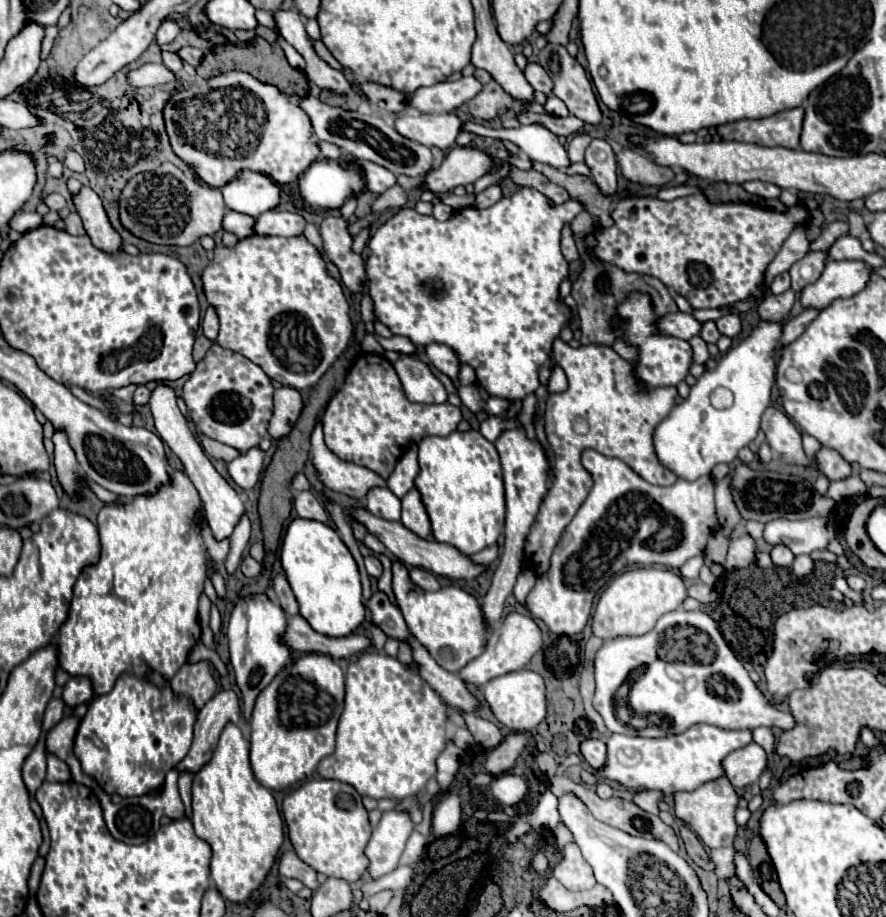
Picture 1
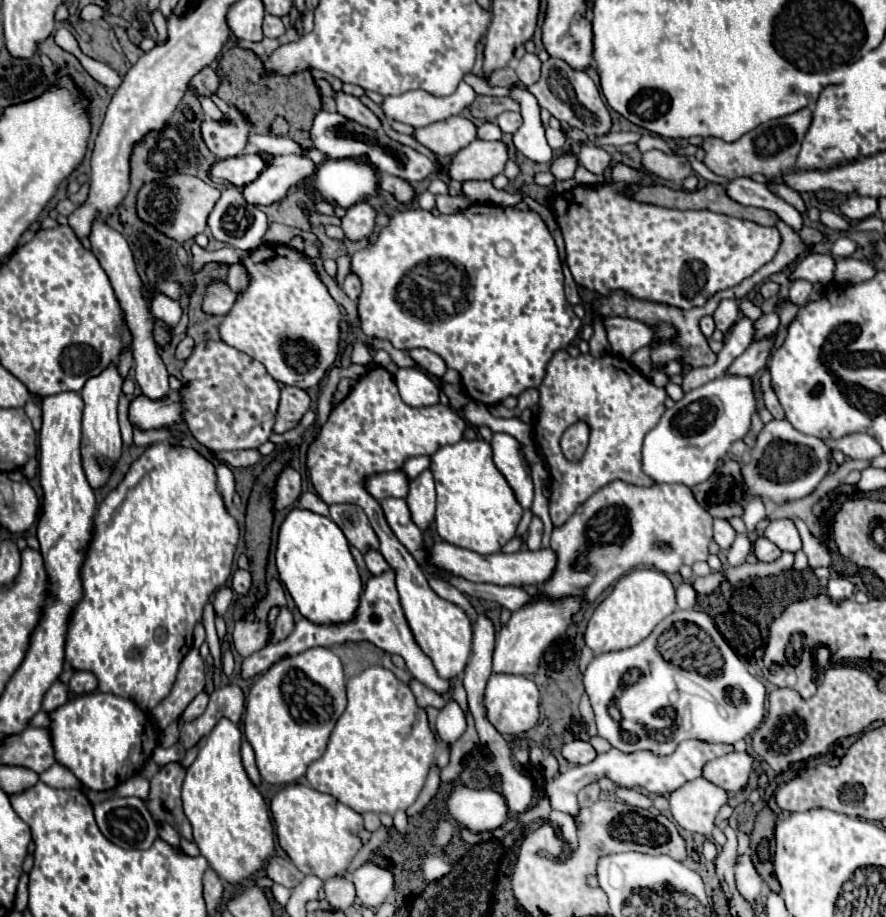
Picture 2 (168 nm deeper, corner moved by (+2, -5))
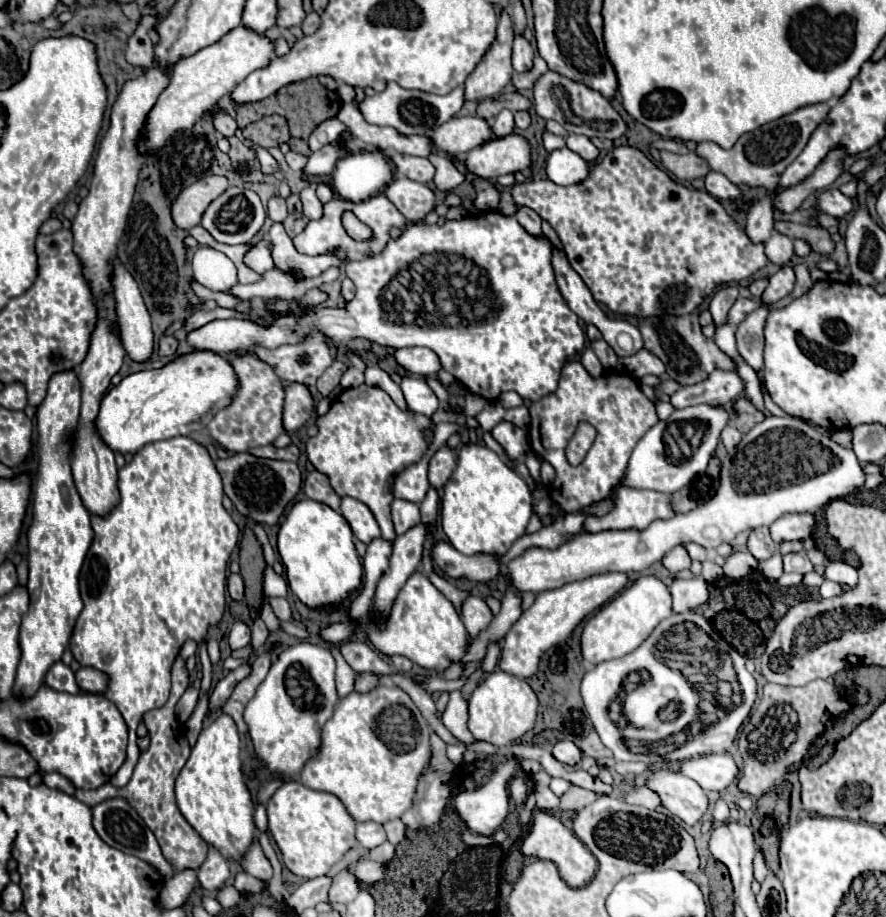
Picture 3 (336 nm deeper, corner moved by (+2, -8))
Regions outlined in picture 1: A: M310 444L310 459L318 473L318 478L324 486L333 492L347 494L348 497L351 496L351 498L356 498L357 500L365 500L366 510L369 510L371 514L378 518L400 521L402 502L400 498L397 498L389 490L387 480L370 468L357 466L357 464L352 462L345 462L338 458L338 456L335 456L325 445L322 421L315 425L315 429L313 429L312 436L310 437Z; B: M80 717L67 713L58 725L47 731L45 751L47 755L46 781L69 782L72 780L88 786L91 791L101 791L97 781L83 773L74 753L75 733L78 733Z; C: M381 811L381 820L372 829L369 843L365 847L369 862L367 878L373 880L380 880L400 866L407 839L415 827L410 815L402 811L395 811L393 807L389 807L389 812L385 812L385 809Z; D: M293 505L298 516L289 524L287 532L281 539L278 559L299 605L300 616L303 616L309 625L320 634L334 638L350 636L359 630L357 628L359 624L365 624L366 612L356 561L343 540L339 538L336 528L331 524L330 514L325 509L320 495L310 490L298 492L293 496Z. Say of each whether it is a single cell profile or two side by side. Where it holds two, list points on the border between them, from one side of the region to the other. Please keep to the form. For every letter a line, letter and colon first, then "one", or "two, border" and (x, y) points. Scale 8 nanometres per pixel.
A: two, border (387, 487), (373, 487), (366, 494), (365, 499)
B: two, border (48, 754), (52, 753), (61, 759), (69, 768), (72, 778)
C: one
D: two, border (298, 516), (314, 519), (330, 523)

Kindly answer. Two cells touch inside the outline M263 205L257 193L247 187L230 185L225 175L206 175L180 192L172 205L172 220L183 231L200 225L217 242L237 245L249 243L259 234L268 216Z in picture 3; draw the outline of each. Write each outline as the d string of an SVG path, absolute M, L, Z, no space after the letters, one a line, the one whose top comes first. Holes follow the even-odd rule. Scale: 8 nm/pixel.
M225 175L201 177L192 185L187 185L177 196L172 205L172 220L183 231L200 225L207 206L229 188L230 181Z
M230 185L221 196L215 198L202 214L200 226L203 226L217 242L237 245L249 243L262 229L267 218L267 210L257 193L249 188Z

